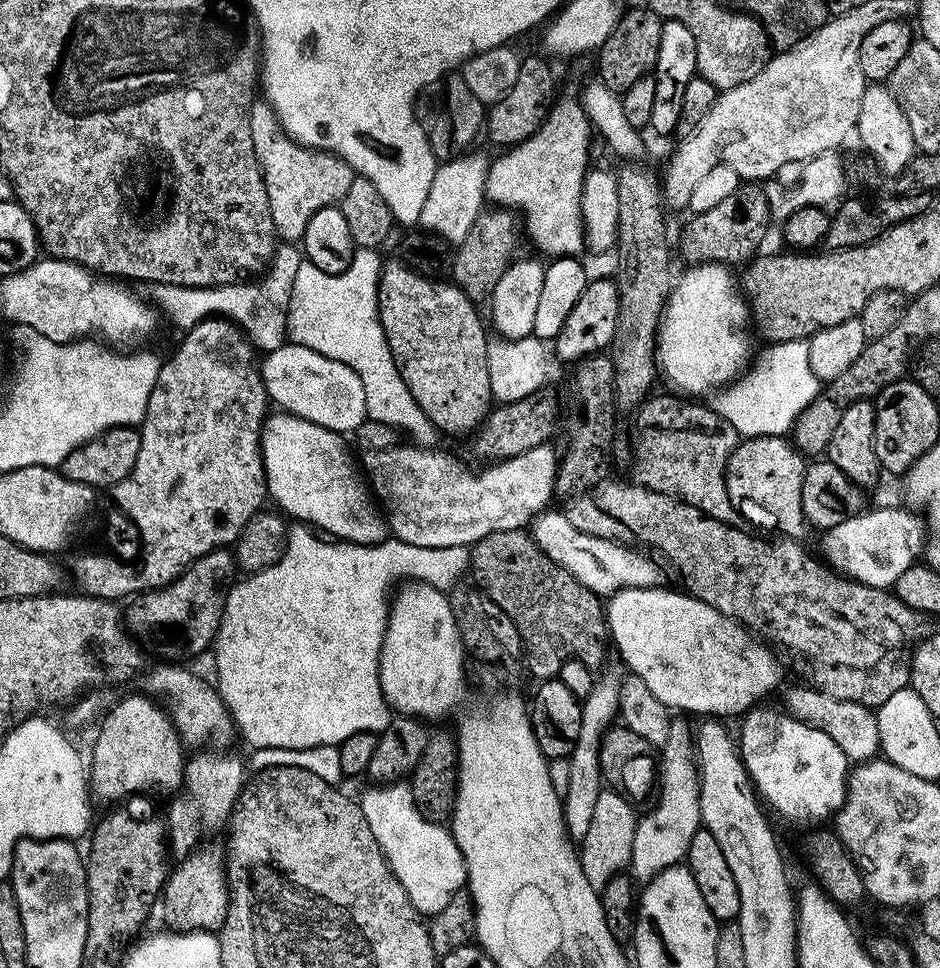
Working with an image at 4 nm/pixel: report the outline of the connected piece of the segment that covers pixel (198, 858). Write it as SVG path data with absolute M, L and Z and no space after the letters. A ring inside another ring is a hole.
M197 847L175 865L162 893L164 920L173 932L219 933L226 922L229 904L229 882L226 860L214 849ZM177 866L177 868L176 868Z

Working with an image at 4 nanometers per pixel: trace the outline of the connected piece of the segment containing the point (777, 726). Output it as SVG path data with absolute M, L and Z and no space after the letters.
M756 706L743 717L740 740L738 736L740 759L744 762L744 769L748 771L749 781L754 785L759 799L792 824L812 824L827 816L828 819L835 817L844 805L844 793L848 791L850 761L846 754L842 754L838 742L834 742L830 734L822 734L822 730L811 728L783 711L775 712L772 708L764 707Z

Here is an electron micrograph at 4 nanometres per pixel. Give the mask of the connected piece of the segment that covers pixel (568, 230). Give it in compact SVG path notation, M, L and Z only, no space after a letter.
M561 95L548 110L548 116L542 126L530 138L521 144L513 144L495 161L488 165L488 173L484 182L485 197L493 205L509 210L515 210L522 217L522 228L528 231L532 244L540 252L545 252L548 258L562 256L579 257L580 251L585 251L586 237L584 234L584 219L580 213L582 188L584 178L590 171L588 151L592 148L594 129L588 120L587 112L581 101L574 95Z

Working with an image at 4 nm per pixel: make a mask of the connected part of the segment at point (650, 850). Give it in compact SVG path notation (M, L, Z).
M674 718L671 722L670 733L666 744L660 750L662 758L658 760L658 772L660 768L660 796L658 804L648 814L639 817L636 824L634 846L631 850L632 862L630 865L633 877L642 884L652 880L674 864L681 863L688 855L690 842L694 834L700 831L702 826L701 802L700 802L700 776L695 751L692 747L692 728L684 720Z

